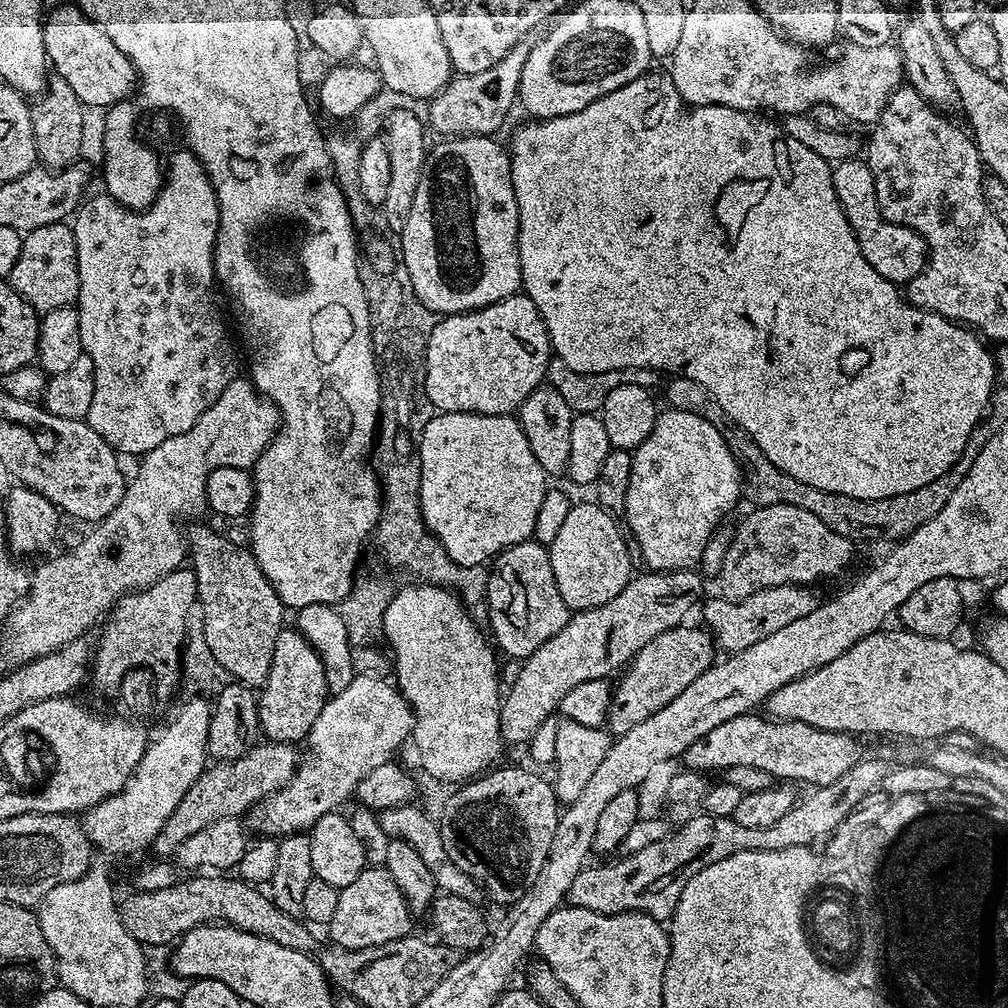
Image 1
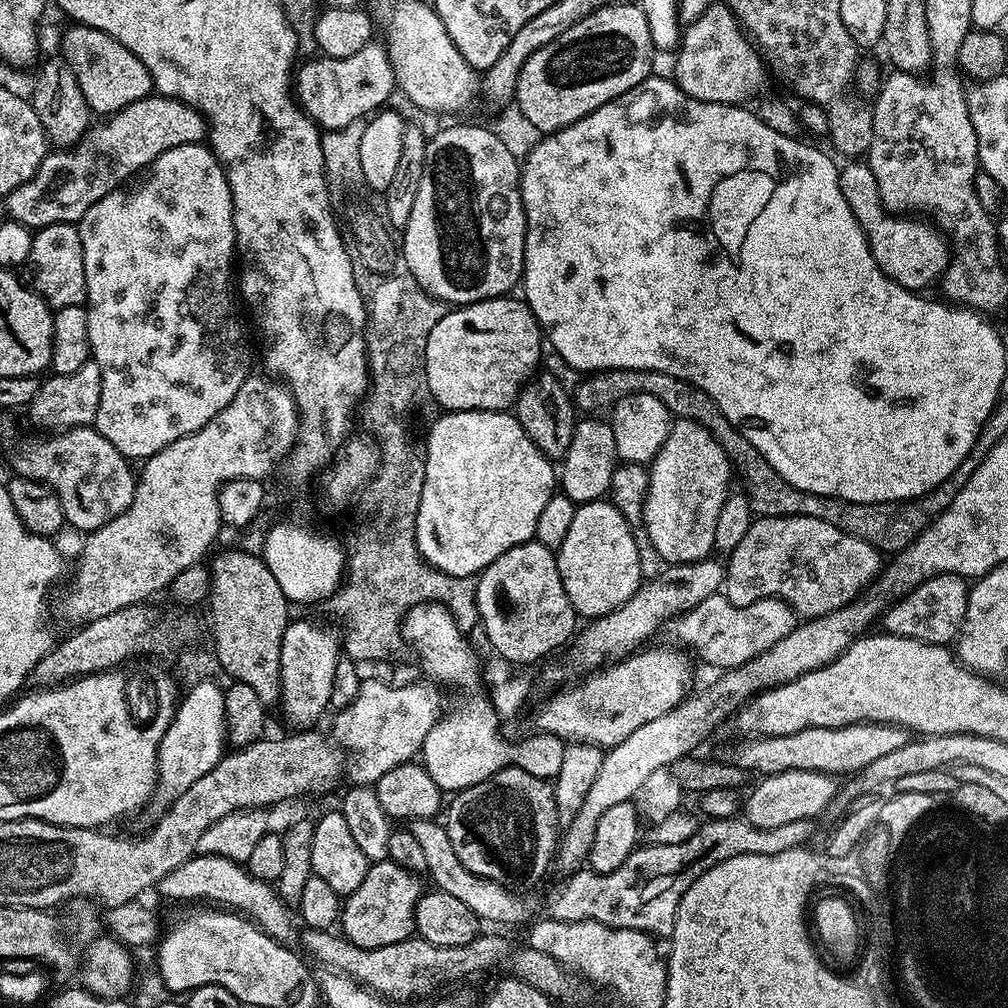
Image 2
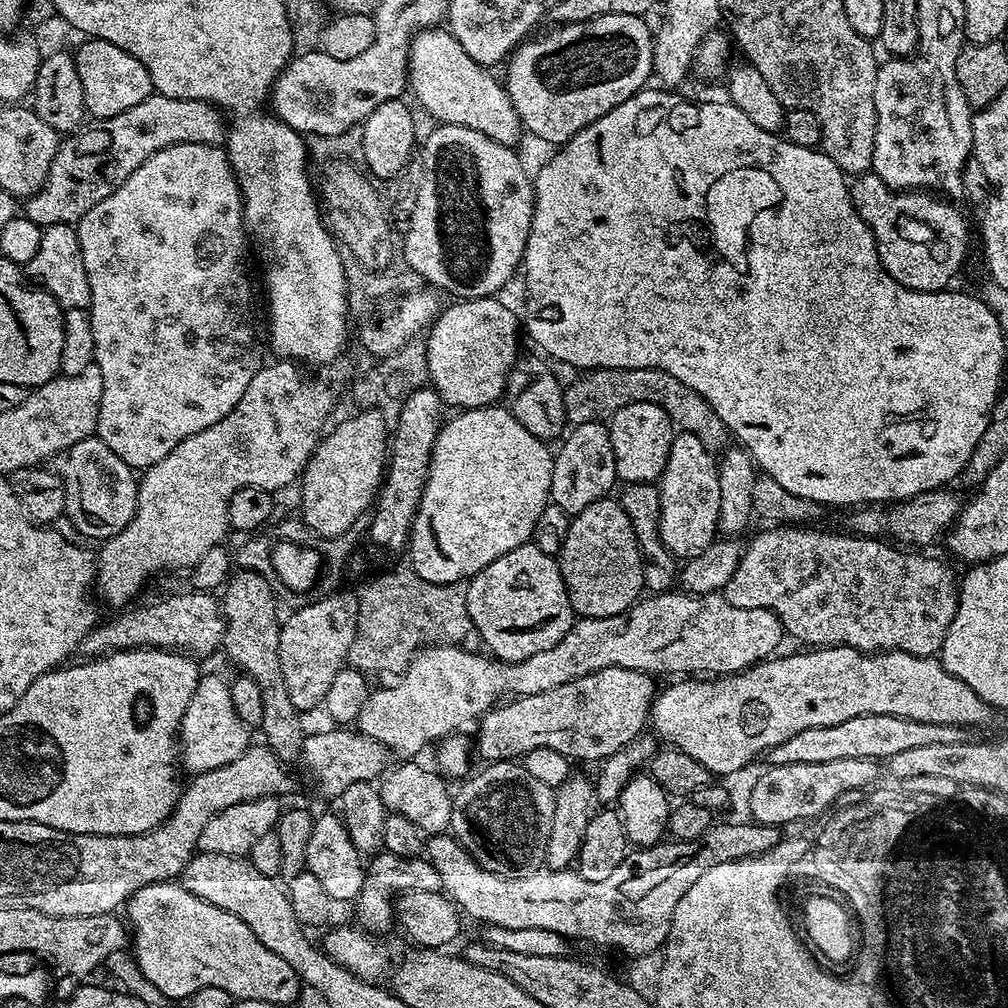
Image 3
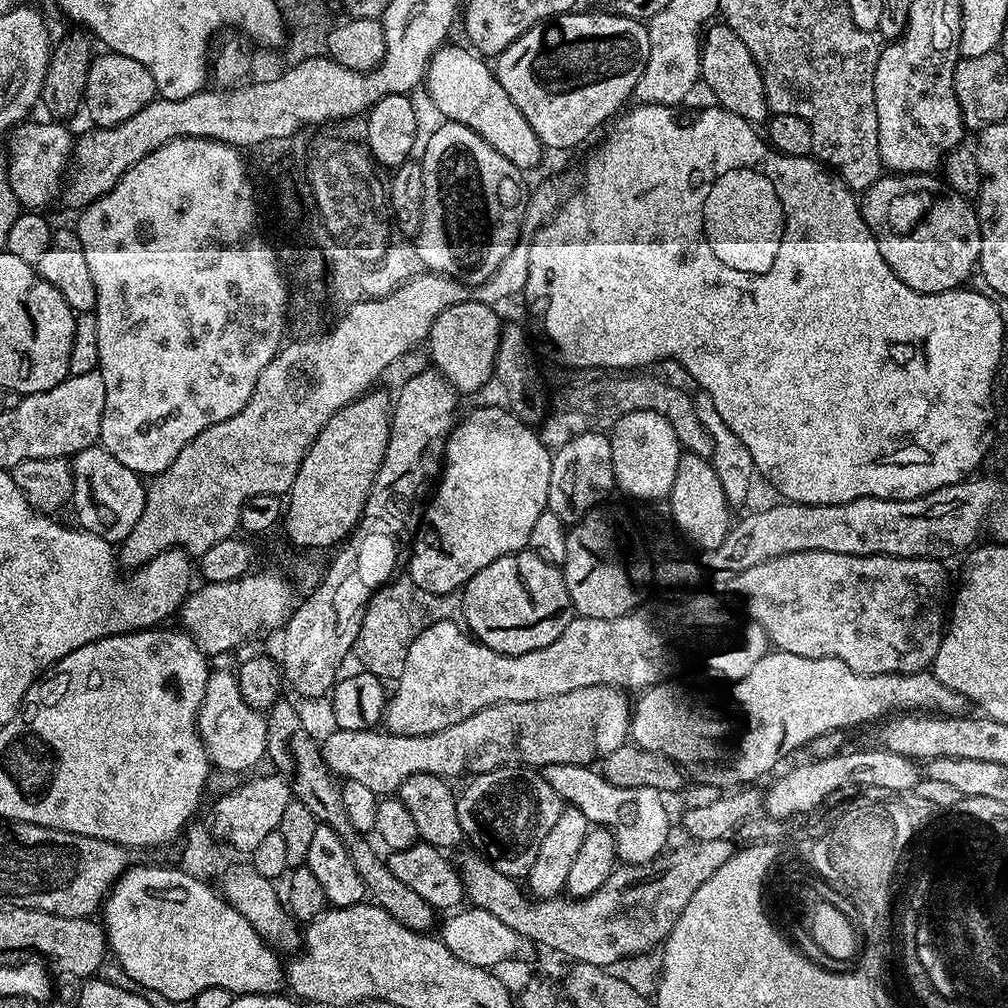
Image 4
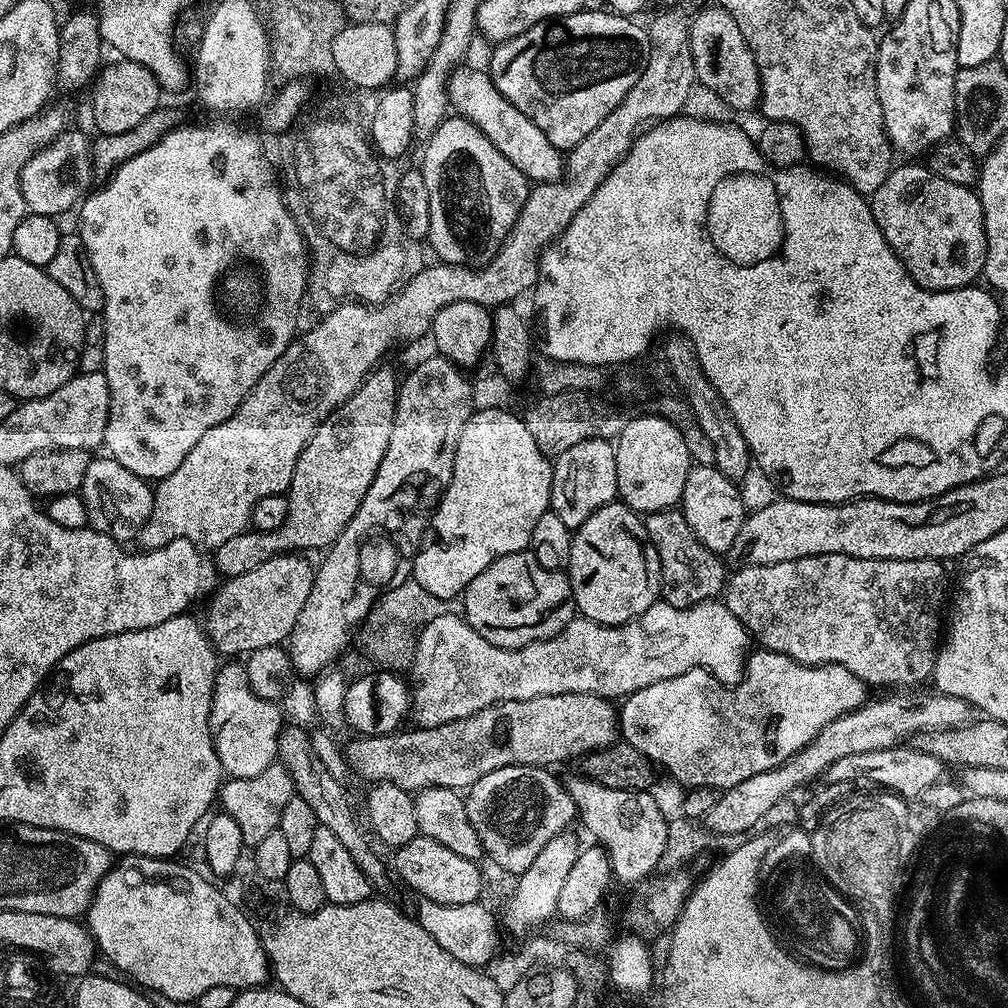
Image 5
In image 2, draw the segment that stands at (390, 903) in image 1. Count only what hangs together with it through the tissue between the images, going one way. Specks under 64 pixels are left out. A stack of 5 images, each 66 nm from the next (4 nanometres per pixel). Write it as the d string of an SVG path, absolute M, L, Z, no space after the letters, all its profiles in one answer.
M387 859L380 863L369 863L366 878L362 878L358 890L351 892L343 901L339 927L342 929L344 939L352 944L357 944L359 948L377 948L378 946L390 946L394 942L402 942L413 935L413 911L422 895L422 887L413 873L406 871L402 866L398 866L393 860Z

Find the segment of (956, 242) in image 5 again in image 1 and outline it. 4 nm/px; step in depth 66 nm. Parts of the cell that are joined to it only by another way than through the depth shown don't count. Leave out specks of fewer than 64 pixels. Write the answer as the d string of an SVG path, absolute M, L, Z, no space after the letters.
M863 159L839 161L832 169L832 181L834 194L838 194L838 202L846 214L846 222L850 222L854 238L858 238L862 258L866 258L866 262L870 262L870 266L874 266L874 270L878 270L878 274L890 283L907 285L909 280L924 269L928 259L928 247L925 246L924 239L914 230L890 222L881 214L874 190L874 178Z

